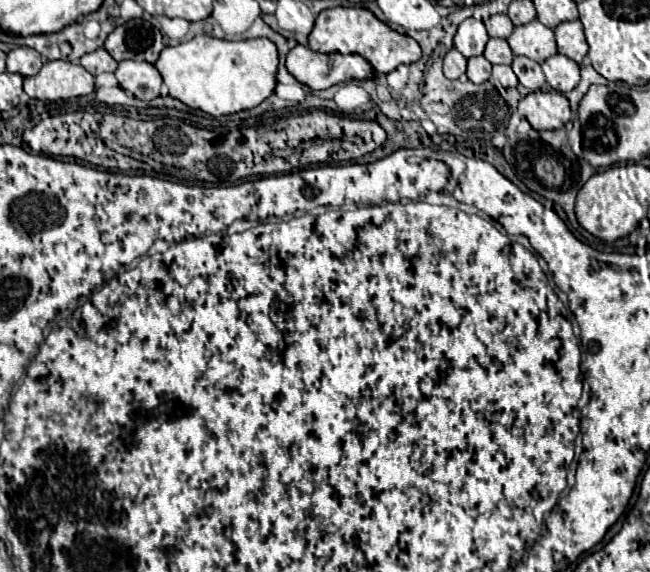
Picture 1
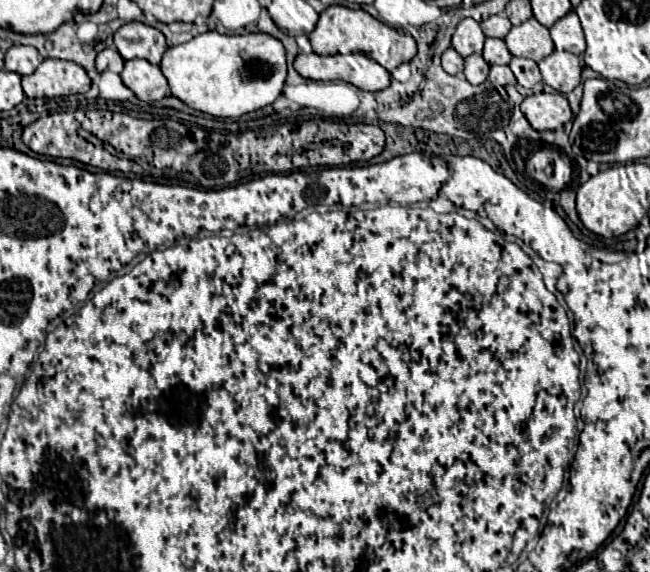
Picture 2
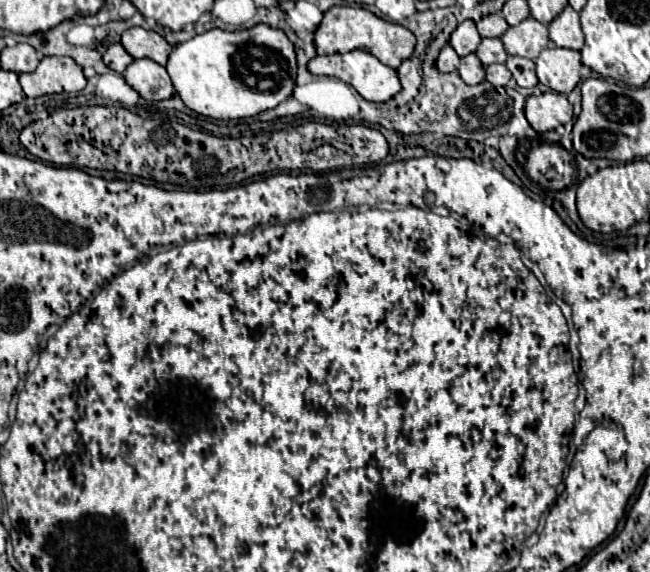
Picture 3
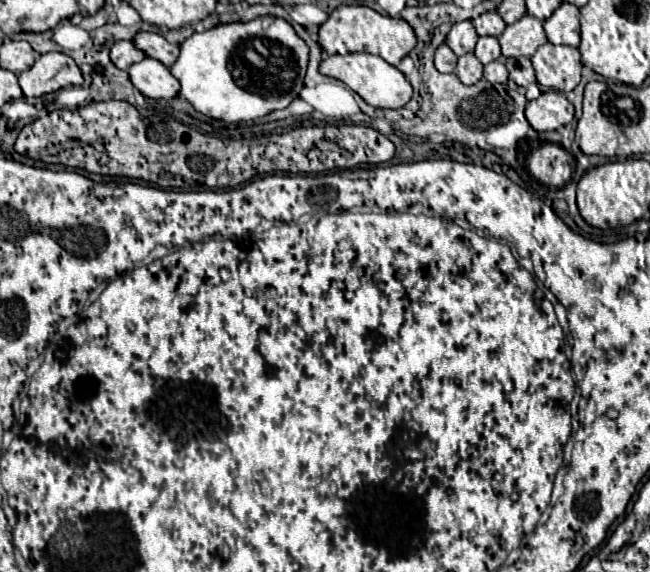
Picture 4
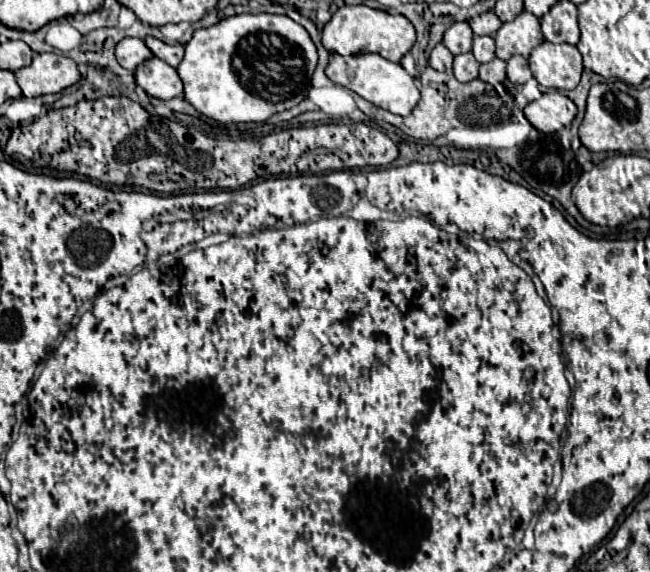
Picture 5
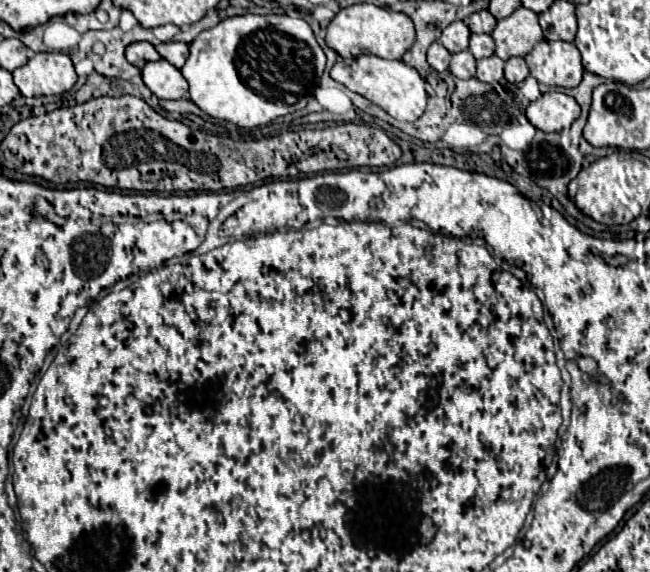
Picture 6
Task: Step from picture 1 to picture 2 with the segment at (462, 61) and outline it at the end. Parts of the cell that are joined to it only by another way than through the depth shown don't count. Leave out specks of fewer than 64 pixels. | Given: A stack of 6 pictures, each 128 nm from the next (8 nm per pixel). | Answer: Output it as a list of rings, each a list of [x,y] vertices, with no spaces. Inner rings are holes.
[[[448,48],[444,54],[442,54],[442,68],[452,74],[452,76],[458,76],[462,70],[464,70],[464,58],[454,50],[454,48]]]

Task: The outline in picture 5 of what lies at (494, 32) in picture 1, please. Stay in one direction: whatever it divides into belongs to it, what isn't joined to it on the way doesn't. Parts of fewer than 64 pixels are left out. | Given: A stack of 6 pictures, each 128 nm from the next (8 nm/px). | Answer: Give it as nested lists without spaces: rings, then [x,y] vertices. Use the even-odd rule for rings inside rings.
[[[492,10],[484,12],[480,16],[472,16],[472,20],[468,20],[468,24],[474,30],[474,34],[488,34],[488,36],[492,36],[502,26],[500,18]]]

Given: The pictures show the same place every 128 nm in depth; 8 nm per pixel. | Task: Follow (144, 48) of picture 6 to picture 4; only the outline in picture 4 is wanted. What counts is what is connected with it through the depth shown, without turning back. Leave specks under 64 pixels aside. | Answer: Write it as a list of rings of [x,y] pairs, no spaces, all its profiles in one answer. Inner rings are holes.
[[[122,40],[110,48],[110,60],[120,70],[128,70],[132,64],[140,62],[142,58],[144,58],[144,52],[140,52],[132,42]]]

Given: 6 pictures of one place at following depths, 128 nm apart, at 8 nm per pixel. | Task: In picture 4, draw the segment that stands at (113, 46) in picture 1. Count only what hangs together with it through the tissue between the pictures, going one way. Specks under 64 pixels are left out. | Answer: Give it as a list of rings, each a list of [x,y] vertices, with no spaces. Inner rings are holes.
[[[138,32],[132,38],[132,44],[142,50],[146,56],[162,62],[164,66],[172,66],[178,58],[178,44],[170,44],[164,36],[156,34],[156,32]]]

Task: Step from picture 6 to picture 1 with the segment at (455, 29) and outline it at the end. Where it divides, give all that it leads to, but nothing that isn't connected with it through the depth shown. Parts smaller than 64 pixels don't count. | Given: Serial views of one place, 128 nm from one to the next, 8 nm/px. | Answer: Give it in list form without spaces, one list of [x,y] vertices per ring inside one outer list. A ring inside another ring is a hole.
[[[466,18],[458,26],[458,32],[454,36],[454,48],[464,58],[472,58],[472,56],[480,56],[484,52],[484,46],[488,40],[490,40],[490,36],[486,34],[484,24],[476,18]]]

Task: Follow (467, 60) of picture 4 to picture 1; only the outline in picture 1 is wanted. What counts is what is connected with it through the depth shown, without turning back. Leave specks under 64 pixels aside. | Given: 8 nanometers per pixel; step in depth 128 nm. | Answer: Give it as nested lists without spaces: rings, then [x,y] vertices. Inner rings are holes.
[[[474,56],[474,58],[468,58],[468,70],[466,70],[466,76],[474,82],[474,84],[482,84],[490,78],[490,72],[492,72],[492,64],[484,58],[484,56]]]

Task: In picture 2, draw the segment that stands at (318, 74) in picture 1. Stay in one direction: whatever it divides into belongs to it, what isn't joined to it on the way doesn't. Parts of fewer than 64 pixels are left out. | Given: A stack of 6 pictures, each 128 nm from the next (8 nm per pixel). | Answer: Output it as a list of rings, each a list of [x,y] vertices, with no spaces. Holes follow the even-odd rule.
[[[298,54],[294,68],[308,80],[344,80],[368,92],[384,90],[390,84],[388,70],[364,54]]]

